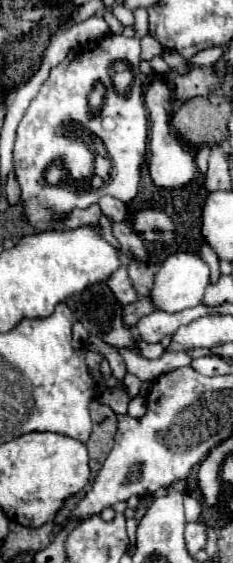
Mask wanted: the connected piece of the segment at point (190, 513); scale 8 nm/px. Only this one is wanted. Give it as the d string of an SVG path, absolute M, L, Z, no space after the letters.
M186 492L184 497L184 508L187 522L195 522L199 519L201 514L201 505L195 497Z

